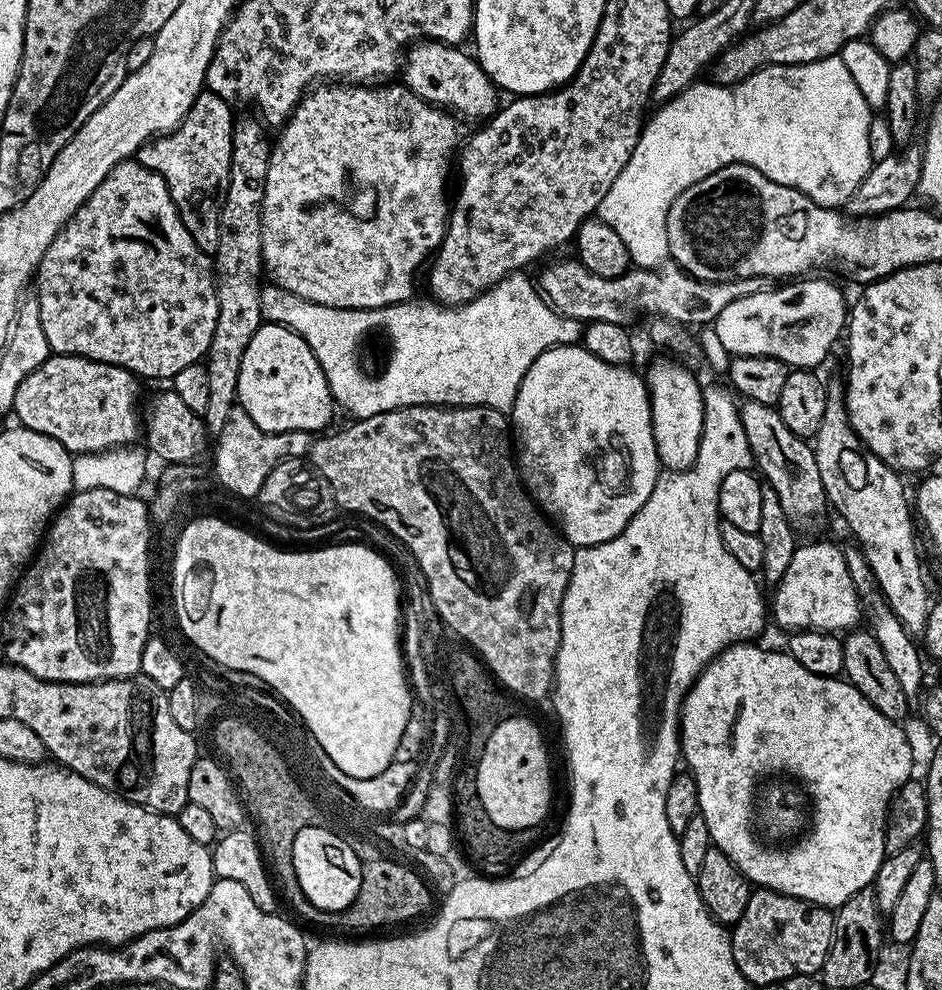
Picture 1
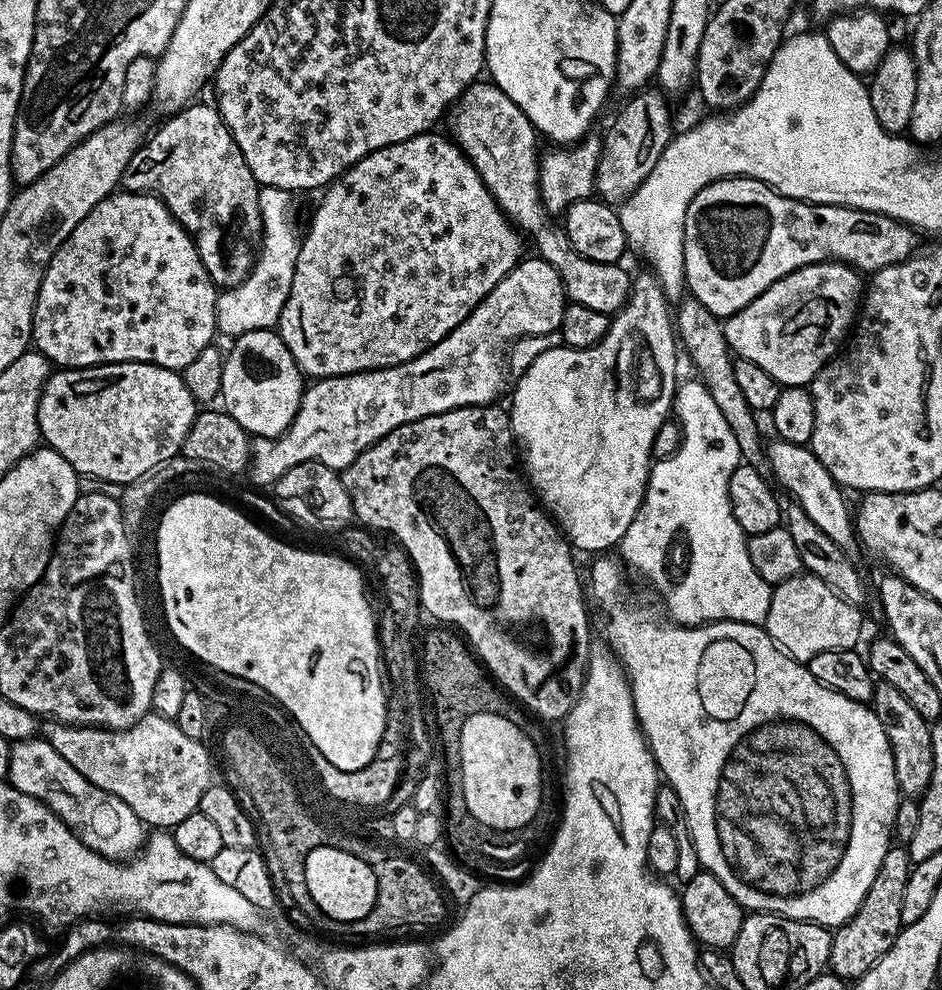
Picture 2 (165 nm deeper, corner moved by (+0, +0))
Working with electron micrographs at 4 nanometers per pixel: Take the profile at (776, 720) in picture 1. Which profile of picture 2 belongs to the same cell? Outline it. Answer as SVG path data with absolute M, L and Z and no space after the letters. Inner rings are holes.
M604 554L593 559L596 561L588 576L586 572L586 588L591 603L596 603L601 614L608 619L604 624L607 647L624 665L628 685L632 688L636 721L656 759L659 775L668 779L665 780L667 787L675 790L682 802L701 869L714 874L714 878L718 878L741 908L749 913L775 912L791 920L823 924L829 930L839 928L858 910L862 898L866 898L866 890L870 890L870 882L874 882L874 874L878 874L878 866L882 866L882 858L886 858L886 850L894 836L896 811L902 799L902 793L896 787L892 747L886 738L886 730L882 730L882 722L878 722L867 703L851 700L846 698L846 694L819 684L808 667L779 648L759 624L714 620L711 624L685 626L664 618L659 620L655 610L647 608L628 588L621 561L610 557Z

